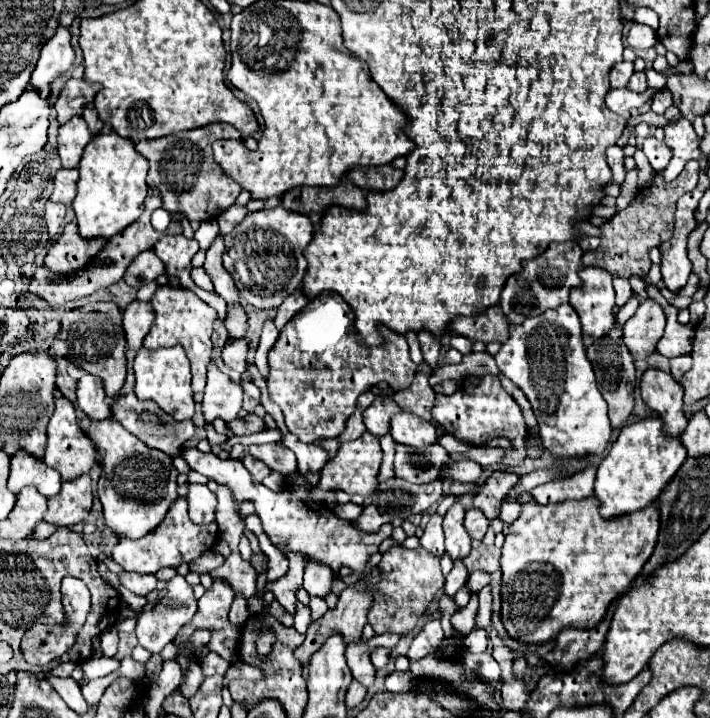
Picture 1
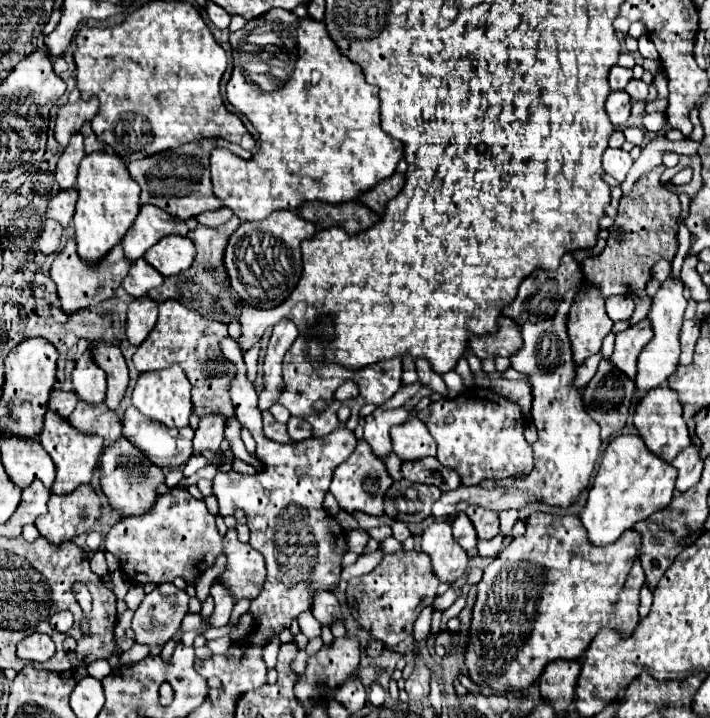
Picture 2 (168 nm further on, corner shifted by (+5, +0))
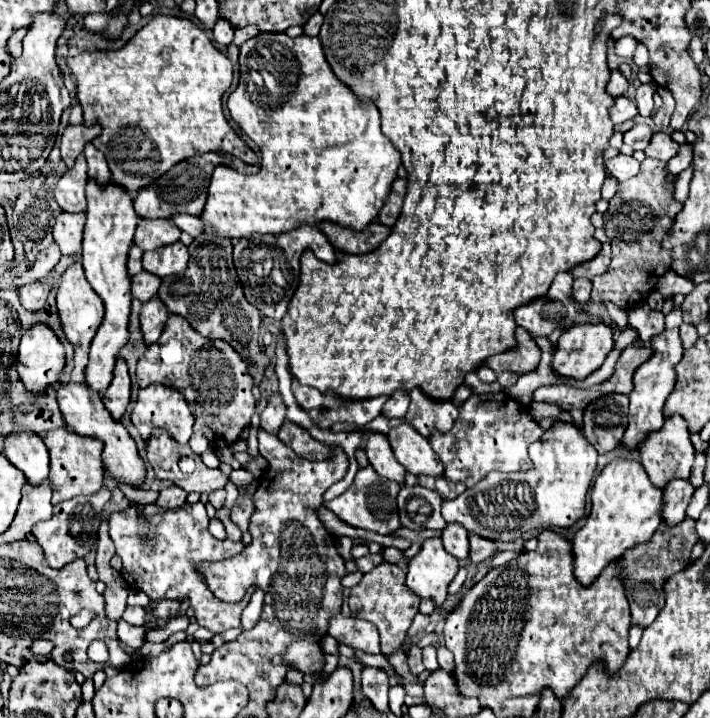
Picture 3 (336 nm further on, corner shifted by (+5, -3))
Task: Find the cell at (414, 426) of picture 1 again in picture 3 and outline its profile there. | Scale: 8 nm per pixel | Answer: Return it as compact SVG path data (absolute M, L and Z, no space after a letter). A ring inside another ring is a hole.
M402 421L400 425L388 431L390 447L396 459L404 465L404 469L412 475L442 475L444 469L440 461L436 461L436 453L430 447L426 437L420 437L412 425Z

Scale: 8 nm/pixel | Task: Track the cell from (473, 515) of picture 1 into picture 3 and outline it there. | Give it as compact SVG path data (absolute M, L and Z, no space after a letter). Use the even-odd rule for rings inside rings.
M448 523L446 529L442 531L442 541L444 541L444 549L456 559L468 557L468 547L470 547L468 531L460 523Z

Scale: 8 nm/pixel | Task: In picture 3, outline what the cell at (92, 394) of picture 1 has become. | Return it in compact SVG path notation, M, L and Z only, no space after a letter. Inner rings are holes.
M88 179L86 183L86 225L84 225L84 241L82 241L82 265L88 283L104 301L104 319L98 327L92 345L90 345L90 361L84 371L84 383L88 389L104 395L112 381L114 363L120 347L128 341L128 315L130 315L130 277L126 273L126 257L132 245L132 237L138 225L138 215L134 211L134 201L130 193L124 193L124 187L116 183L98 185Z

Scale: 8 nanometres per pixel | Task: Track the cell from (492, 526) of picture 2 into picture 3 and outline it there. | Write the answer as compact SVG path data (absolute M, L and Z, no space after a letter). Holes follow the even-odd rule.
M470 533L470 561L480 563L496 553L496 541Z

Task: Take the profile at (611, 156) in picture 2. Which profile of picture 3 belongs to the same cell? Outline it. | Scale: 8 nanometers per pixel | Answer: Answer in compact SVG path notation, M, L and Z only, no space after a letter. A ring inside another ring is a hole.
M618 153L614 159L610 159L606 163L608 173L618 181L626 181L626 179L634 177L638 173L638 167L640 167L640 163L632 155L622 155L622 153Z

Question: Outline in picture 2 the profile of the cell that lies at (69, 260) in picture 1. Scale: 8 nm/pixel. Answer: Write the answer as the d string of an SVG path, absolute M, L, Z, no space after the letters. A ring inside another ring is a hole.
M70 240L64 248L64 252L56 254L52 268L50 268L50 278L56 282L58 288L58 298L60 298L60 306L66 314L74 314L82 308L90 308L96 306L108 298L112 298L116 294L116 290L120 288L122 280L126 278L128 270L130 270L132 262L126 258L124 248L116 246L116 250L112 250L112 254L108 254L108 258L104 258L104 262L100 262L100 266L96 266L96 270L92 270L90 266L84 266L84 262L80 262L80 256L76 252L76 242Z

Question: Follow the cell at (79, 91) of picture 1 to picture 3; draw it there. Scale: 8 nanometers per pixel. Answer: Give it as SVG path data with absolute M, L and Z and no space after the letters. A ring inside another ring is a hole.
M68 125L64 129L64 135L62 135L62 141L60 141L60 151L62 151L62 159L68 167L74 165L74 159L82 153L84 145L88 141L92 141L94 137L98 137L102 131L100 125L92 125L92 127L86 127L86 125Z

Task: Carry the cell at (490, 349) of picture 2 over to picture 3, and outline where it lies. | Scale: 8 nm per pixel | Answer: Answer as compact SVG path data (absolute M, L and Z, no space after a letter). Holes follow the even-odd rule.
M516 329L516 345L512 349L506 349L500 355L492 355L486 359L486 367L492 371L516 371L516 373L526 373L536 369L540 363L540 349L534 343L532 335L526 329Z

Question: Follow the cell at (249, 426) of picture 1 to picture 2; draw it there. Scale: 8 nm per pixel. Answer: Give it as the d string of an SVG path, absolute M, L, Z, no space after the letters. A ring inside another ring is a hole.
M264 412L264 434L276 442L282 442L282 444L290 444L294 442L288 432L286 432L286 424L280 424L270 412Z

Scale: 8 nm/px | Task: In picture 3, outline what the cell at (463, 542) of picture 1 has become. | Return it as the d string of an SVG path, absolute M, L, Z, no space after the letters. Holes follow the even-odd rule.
M430 537L410 559L406 585L422 599L434 597L436 607L440 607L448 595L450 581L458 573L458 567L458 559L444 551L442 539Z

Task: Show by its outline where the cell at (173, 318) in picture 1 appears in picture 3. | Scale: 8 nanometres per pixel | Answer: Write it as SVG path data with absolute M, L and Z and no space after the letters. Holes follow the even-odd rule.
M170 315L160 339L146 347L144 355L140 357L140 361L136 365L136 377L138 377L140 387L152 385L152 383L162 383L162 385L174 387L184 393L188 403L192 403L192 401L196 401L196 403L212 403L212 401L230 403L236 397L242 397L242 403L244 403L244 399L246 399L246 403L250 403L250 401L254 403L254 399L252 399L254 381L248 375L246 363L232 349L232 345L228 345L226 341L220 341L220 339L206 339L204 335L196 333L196 329L192 329L188 325L188 321L184 321L184 317L180 317L180 315Z

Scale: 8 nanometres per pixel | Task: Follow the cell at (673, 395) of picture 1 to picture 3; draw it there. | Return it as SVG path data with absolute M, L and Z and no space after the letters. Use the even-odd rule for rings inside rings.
M680 415L666 417L664 425L658 431L652 431L652 433L648 433L648 437L644 437L644 441L638 445L638 453L640 453L640 461L642 461L650 481L656 487L664 489L666 483L674 477L688 479L692 463L694 463L694 445L690 441L690 433L688 433L684 417L680 417Z

